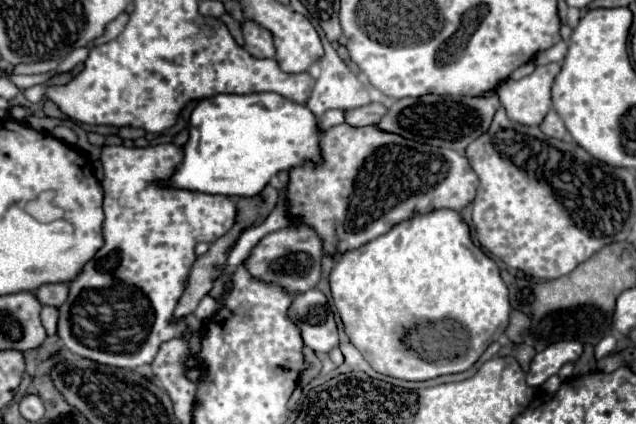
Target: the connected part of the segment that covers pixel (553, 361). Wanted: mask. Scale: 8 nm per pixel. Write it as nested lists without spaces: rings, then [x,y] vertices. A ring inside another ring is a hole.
[[[559,341],[549,345],[545,351],[533,357],[531,371],[527,375],[527,385],[541,387],[565,363],[575,363],[581,357],[581,353],[583,353],[583,345],[579,341]]]

